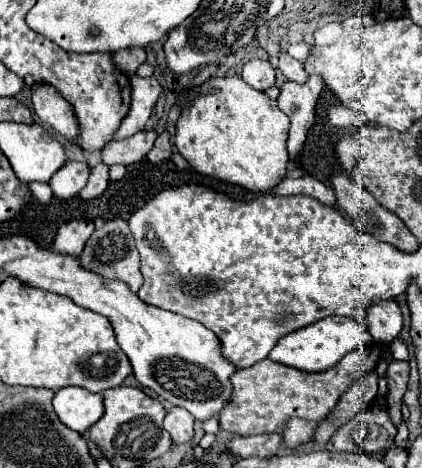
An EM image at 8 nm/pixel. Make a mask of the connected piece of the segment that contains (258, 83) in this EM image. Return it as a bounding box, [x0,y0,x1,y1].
[241,59,275,91]

